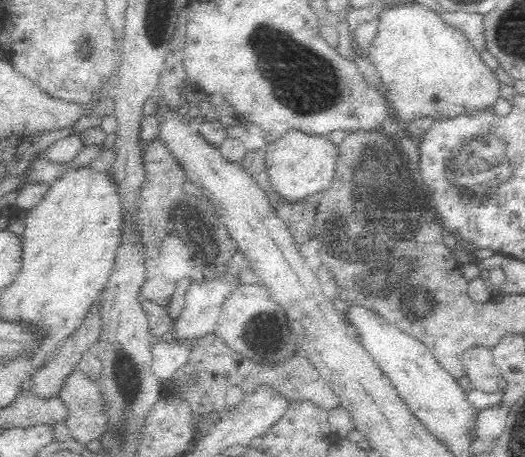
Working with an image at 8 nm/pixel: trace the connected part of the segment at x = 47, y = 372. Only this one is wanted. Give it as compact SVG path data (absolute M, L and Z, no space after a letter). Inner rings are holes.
M94 307L74 336L64 341L57 354L37 373L28 386L29 396L38 400L58 398L69 376L79 369L84 350L95 342L100 329L99 315Z

